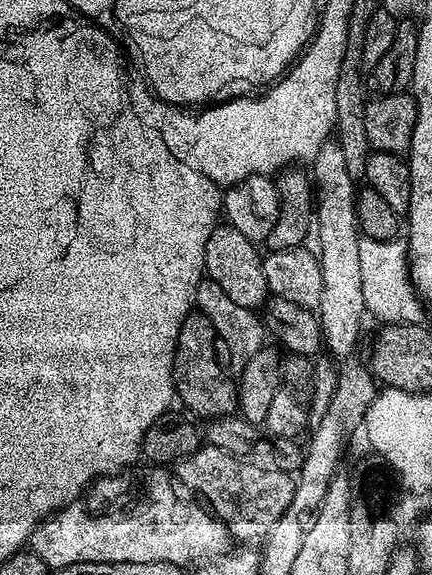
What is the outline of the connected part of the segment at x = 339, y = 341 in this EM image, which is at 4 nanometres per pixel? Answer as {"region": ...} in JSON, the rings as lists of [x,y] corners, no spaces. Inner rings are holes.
{"region":[[[336,139],[325,141],[314,155],[311,162],[311,181],[315,186],[316,248],[319,250],[323,271],[323,299],[319,310],[323,345],[334,357],[349,359],[361,337],[361,320],[367,317],[367,310],[359,267],[358,190],[353,189],[355,180],[347,173],[346,156]]]}

